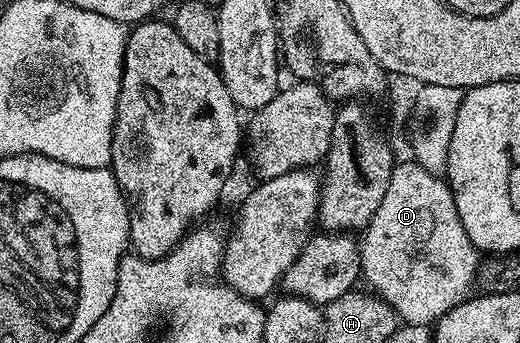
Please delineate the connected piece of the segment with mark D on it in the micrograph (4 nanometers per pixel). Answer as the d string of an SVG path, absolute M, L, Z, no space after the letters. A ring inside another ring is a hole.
M414 160L398 161L390 174L381 204L363 235L360 243L362 277L404 323L429 326L470 297L479 267L479 252L461 224L450 185L440 175L425 170Z

